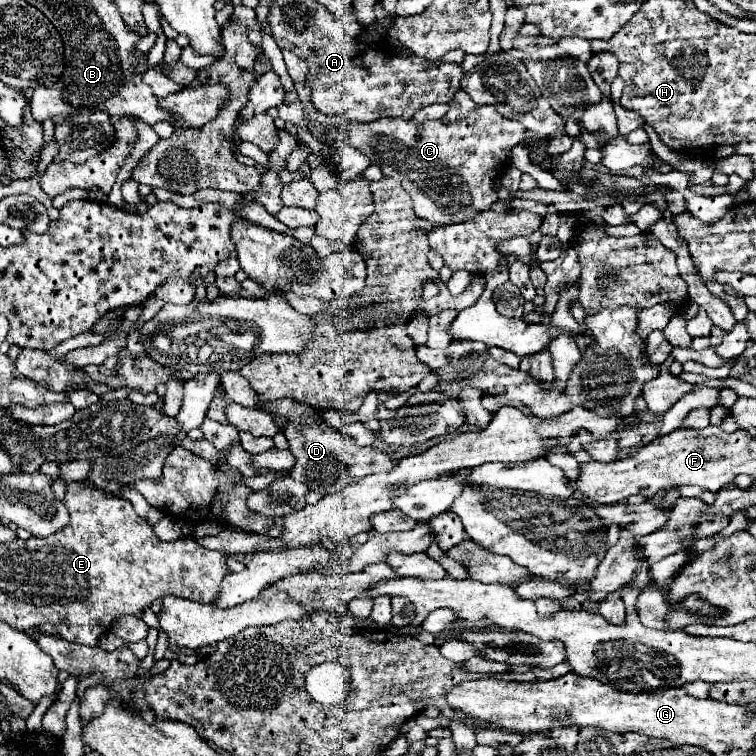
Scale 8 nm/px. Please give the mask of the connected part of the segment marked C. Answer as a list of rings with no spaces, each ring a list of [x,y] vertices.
[[[458,90],[454,100],[450,102],[448,112],[440,120],[414,124],[412,120],[406,122],[402,118],[384,118],[370,124],[352,124],[354,132],[344,146],[360,150],[370,158],[372,164],[380,166],[382,174],[398,180],[410,194],[416,216],[432,224],[454,224],[470,218],[470,210],[488,210],[492,198],[482,192],[484,182],[488,182],[488,178],[492,176],[500,176],[506,170],[504,164],[508,164],[508,150],[526,140],[526,128],[520,122],[500,116],[494,106],[476,104],[464,90]]]

